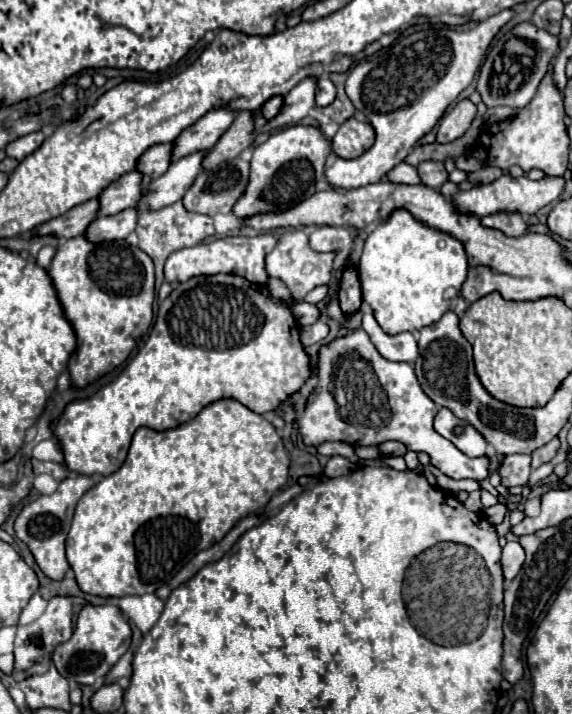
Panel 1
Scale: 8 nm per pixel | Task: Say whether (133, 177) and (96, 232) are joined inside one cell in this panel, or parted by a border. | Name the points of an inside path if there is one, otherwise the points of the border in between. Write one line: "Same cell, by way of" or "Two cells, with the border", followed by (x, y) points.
Two cells, with the border (97, 217), (116, 215), (118, 214), (118, 212), (123, 212), (128, 208), (137, 207)

